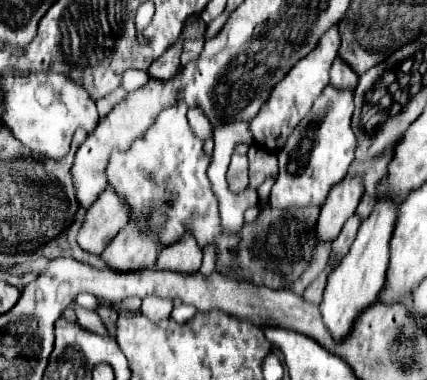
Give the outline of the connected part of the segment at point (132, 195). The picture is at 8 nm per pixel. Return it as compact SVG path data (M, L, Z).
M178 103L164 109L156 123L136 139L126 151L114 151L108 167L108 181L130 205L130 219L144 217L150 209L164 209L168 219L160 229L160 243L174 243L186 229L192 229L198 245L204 249L208 243L216 243L216 271L226 271L234 257L232 247L238 243L238 233L222 233L218 217L218 201L206 179L206 167L210 157L202 151L202 141L194 137L186 121L186 105Z

